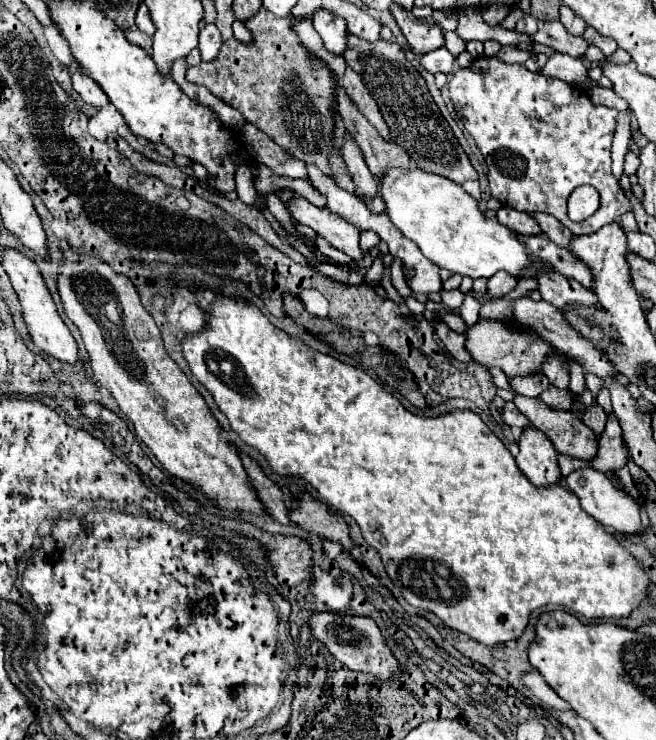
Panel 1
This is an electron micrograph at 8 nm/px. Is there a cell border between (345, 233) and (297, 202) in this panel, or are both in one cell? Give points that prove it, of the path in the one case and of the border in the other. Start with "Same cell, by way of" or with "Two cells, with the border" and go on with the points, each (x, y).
Same cell, by way of (310, 213)

